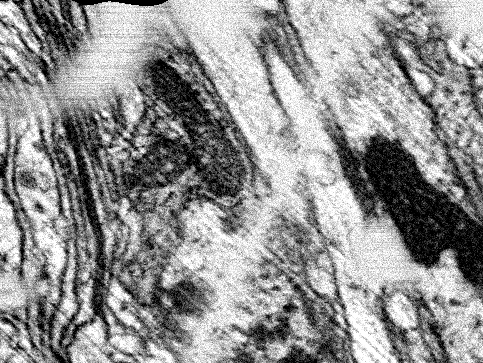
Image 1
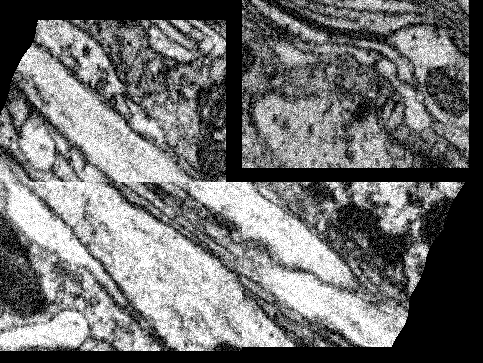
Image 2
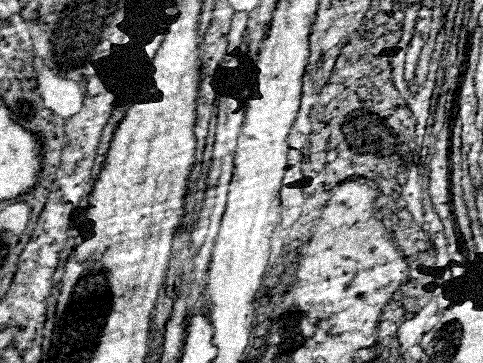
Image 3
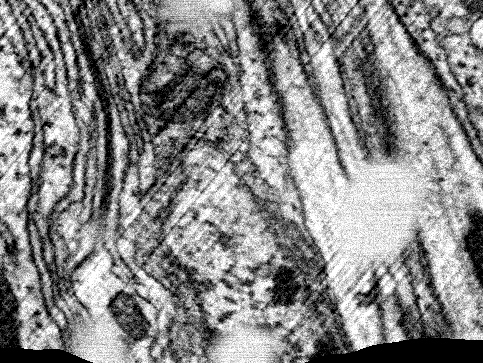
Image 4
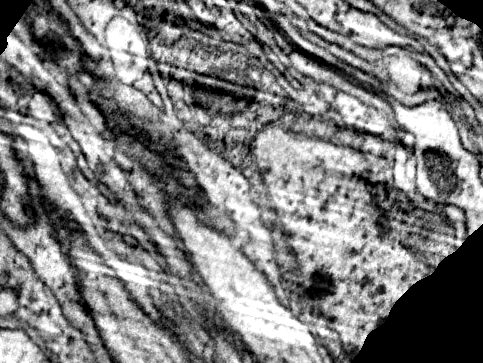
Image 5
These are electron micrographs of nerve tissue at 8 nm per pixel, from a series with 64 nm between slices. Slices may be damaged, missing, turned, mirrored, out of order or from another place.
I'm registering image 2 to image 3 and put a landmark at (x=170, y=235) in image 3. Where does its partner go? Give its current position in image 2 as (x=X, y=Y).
(x=241, y=291)

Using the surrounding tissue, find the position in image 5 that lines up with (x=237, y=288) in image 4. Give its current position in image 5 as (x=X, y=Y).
(x=353, y=246)

